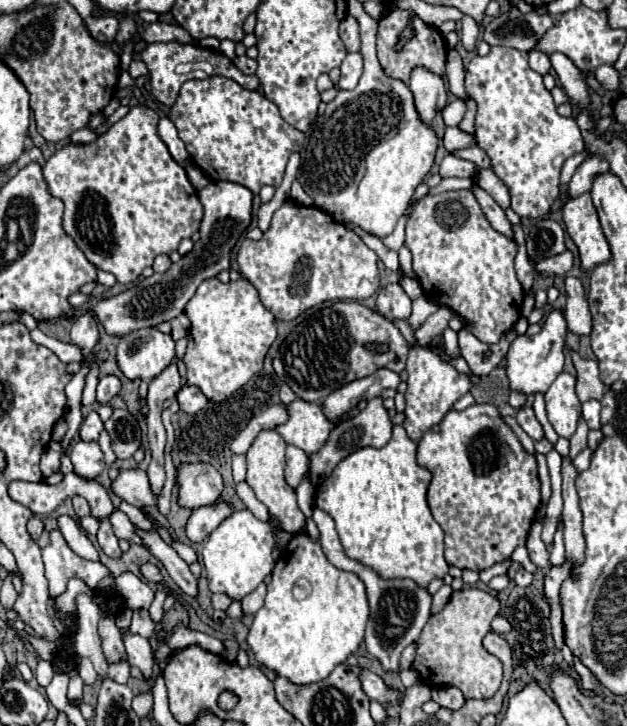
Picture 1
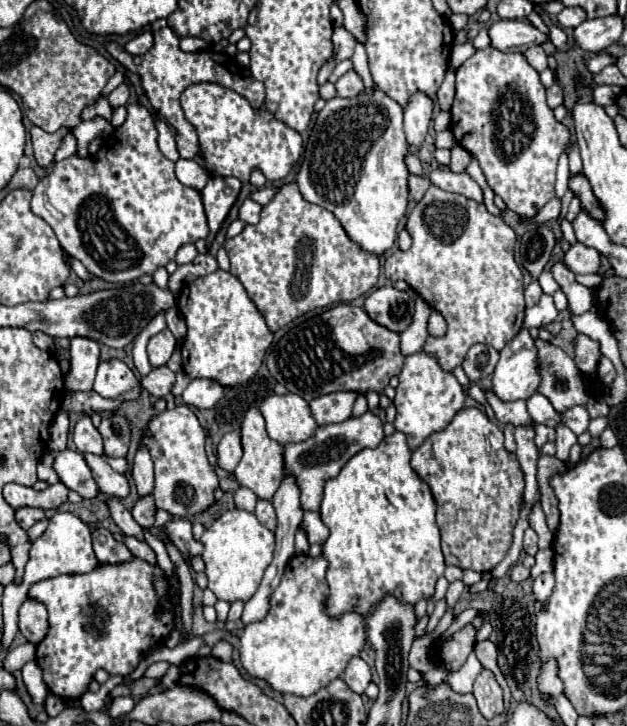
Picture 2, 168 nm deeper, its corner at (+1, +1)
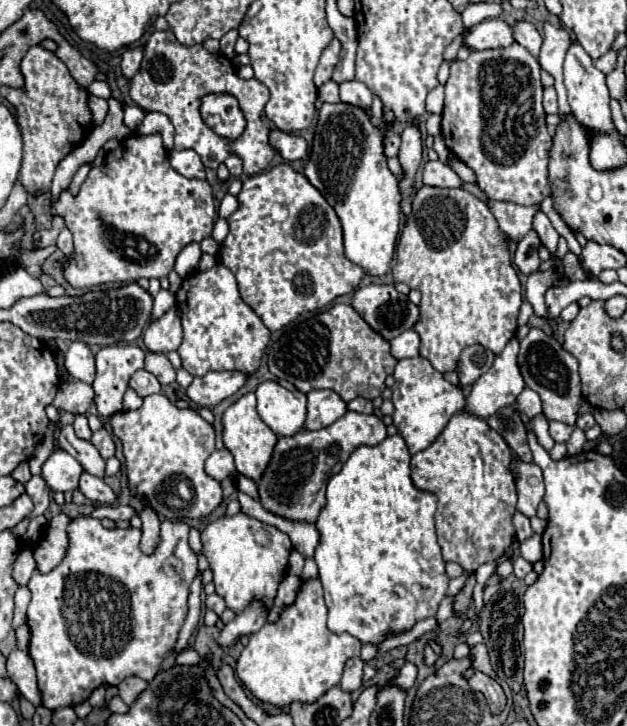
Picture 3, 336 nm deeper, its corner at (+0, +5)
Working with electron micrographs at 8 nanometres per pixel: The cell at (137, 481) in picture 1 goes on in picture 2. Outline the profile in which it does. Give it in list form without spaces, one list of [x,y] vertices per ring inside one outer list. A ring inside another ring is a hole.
[[[85,455],[91,471],[93,471],[93,477],[101,489],[101,493],[109,495],[109,497],[117,497],[117,499],[125,499],[129,495],[129,479],[127,475],[123,473],[117,473],[109,467],[107,459],[105,457],[99,457],[99,455]]]

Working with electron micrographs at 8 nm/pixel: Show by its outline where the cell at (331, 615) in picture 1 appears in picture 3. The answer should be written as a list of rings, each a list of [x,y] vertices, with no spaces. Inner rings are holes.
[[[318,579],[304,581],[296,603],[282,611],[276,623],[266,623],[250,635],[248,645],[236,661],[236,675],[242,685],[262,703],[288,707],[294,701],[314,703],[342,677],[344,663],[360,655],[362,643],[352,635],[336,635],[326,627],[326,603]]]

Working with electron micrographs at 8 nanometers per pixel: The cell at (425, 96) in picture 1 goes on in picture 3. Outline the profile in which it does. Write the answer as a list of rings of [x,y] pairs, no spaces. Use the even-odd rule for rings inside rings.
[[[406,127],[402,133],[402,145],[398,151],[398,161],[402,167],[400,177],[400,195],[402,195],[402,211],[404,215],[410,215],[412,205],[412,189],[414,189],[414,175],[418,171],[418,165],[422,161],[422,139],[418,127]]]

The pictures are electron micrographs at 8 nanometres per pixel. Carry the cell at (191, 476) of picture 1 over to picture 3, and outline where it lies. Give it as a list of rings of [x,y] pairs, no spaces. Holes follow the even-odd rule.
[[[162,393],[144,397],[144,403],[136,411],[120,411],[110,417],[112,433],[122,441],[122,451],[126,459],[128,487],[134,497],[144,497],[148,505],[166,519],[178,521],[188,517],[204,517],[212,513],[222,503],[222,487],[218,481],[206,475],[204,461],[214,451],[214,429],[204,421],[196,409],[178,409]]]

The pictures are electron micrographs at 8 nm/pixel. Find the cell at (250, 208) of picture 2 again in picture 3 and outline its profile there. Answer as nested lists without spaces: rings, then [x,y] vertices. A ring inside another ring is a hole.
[[[227,194],[220,202],[218,208],[219,218],[227,219],[238,208],[238,200],[236,196]]]

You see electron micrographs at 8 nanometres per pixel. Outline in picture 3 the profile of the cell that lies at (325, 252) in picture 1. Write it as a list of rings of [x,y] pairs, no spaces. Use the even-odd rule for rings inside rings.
[[[280,163],[264,173],[244,177],[242,191],[236,199],[238,209],[228,217],[230,231],[220,243],[218,259],[234,273],[240,297],[270,331],[278,331],[298,315],[322,309],[336,297],[356,291],[364,277],[364,269],[344,257],[340,219],[322,193],[302,173],[294,171],[288,163]]]

